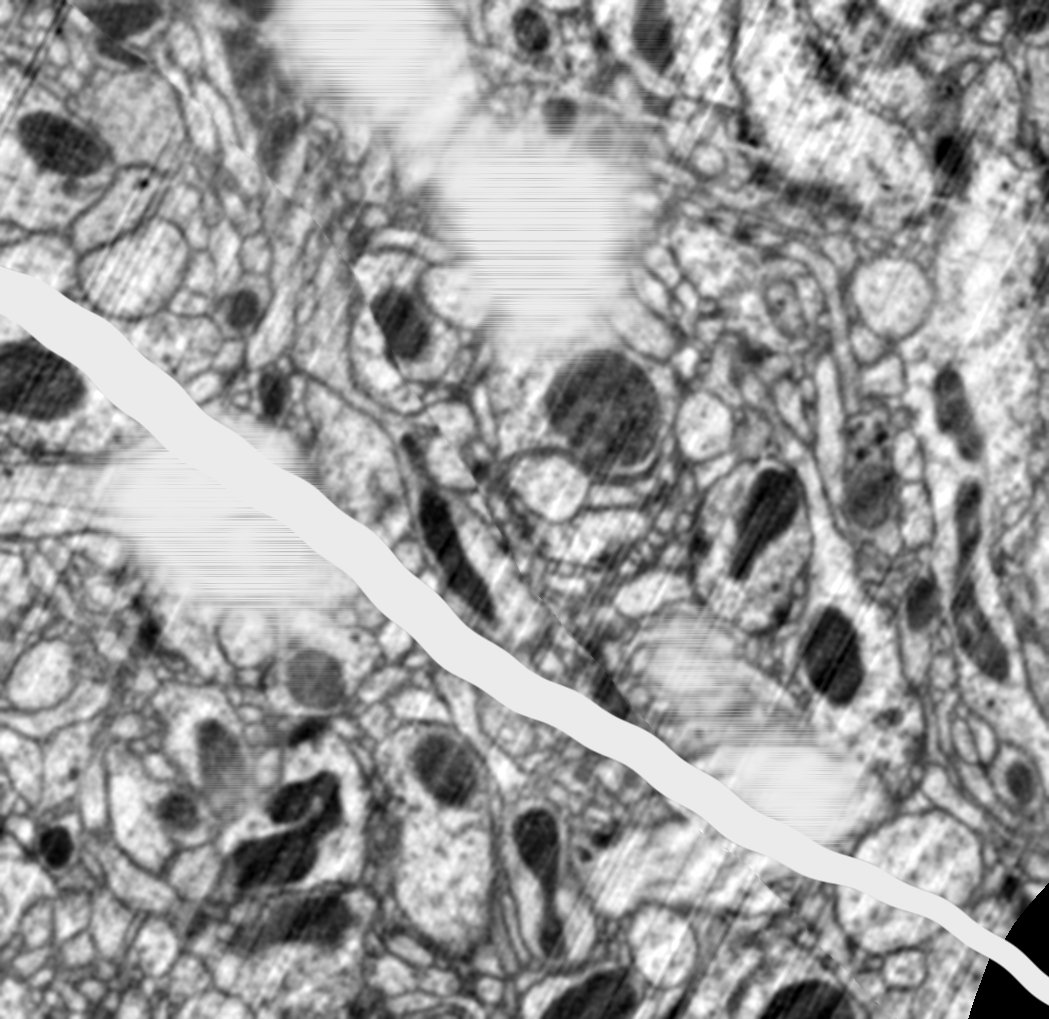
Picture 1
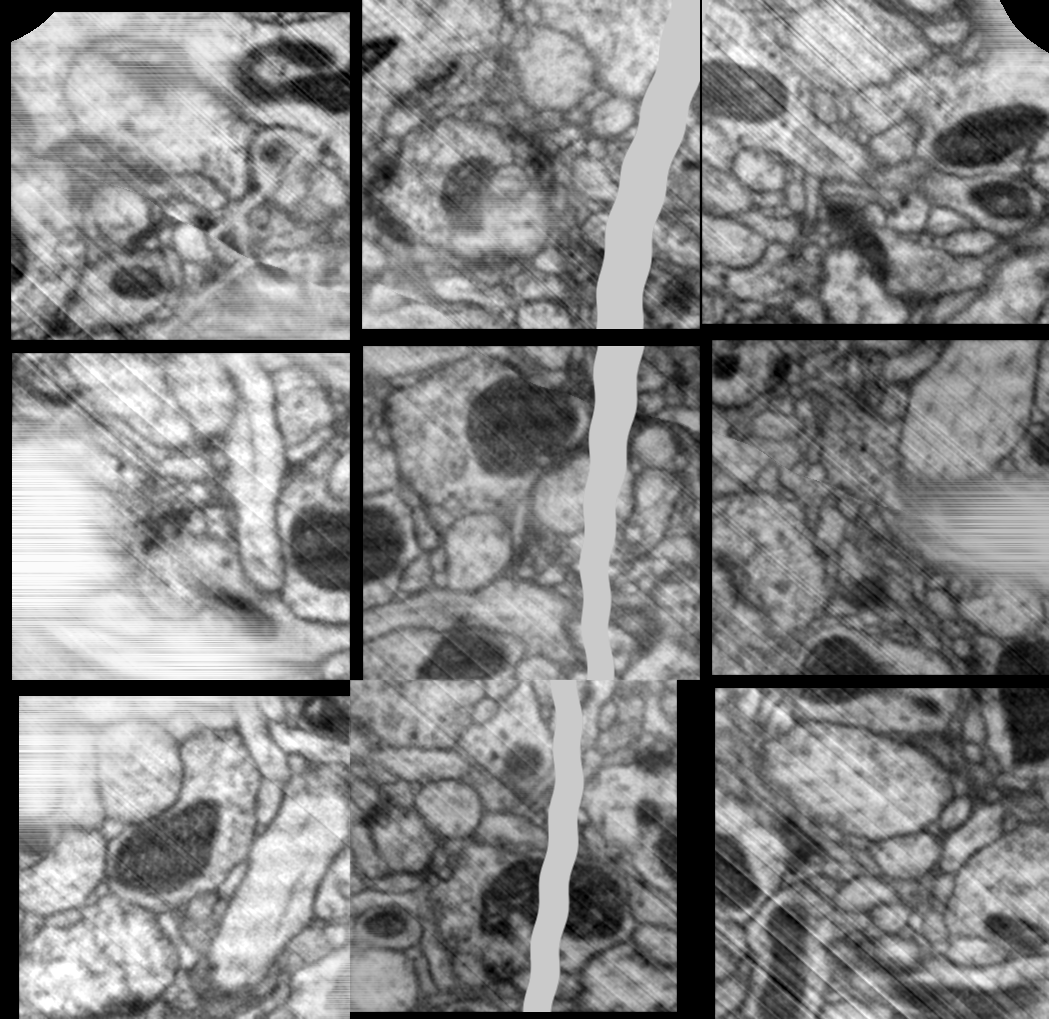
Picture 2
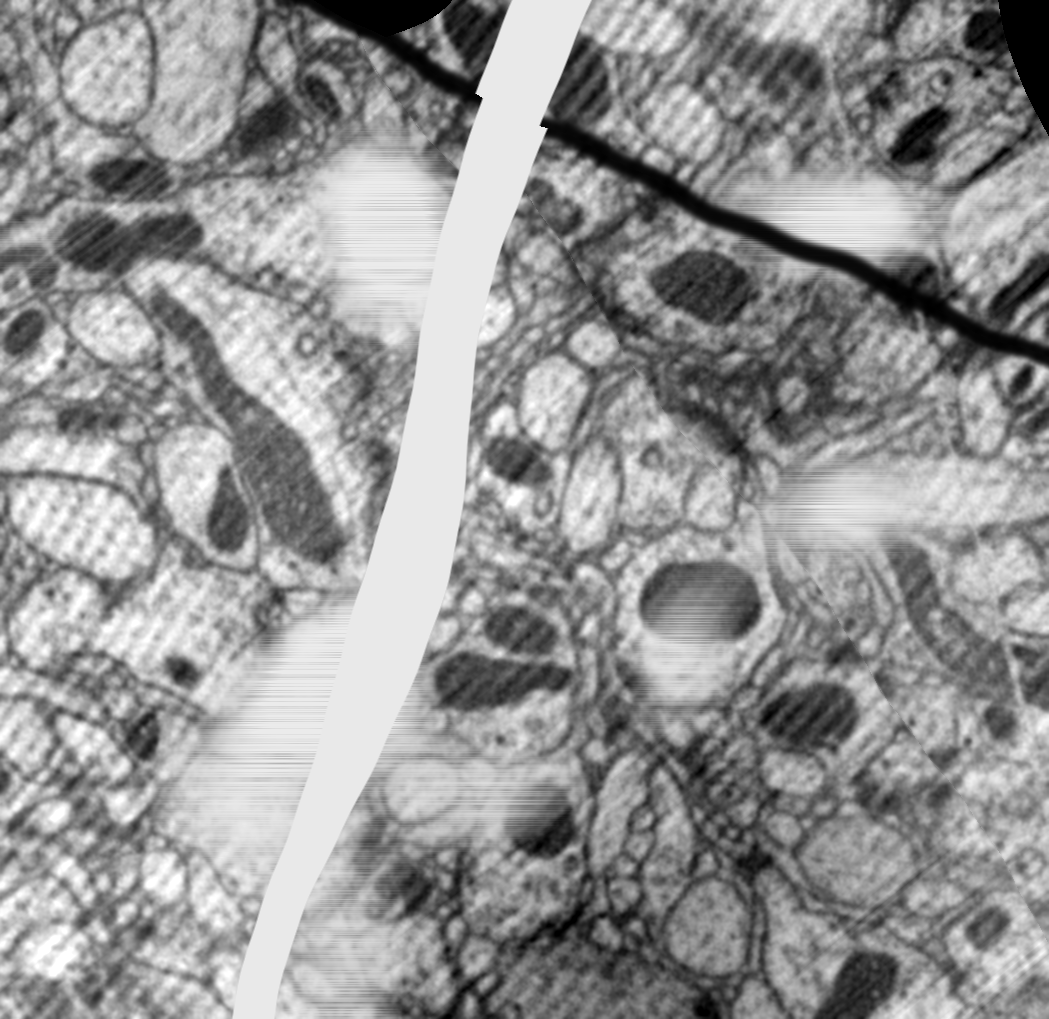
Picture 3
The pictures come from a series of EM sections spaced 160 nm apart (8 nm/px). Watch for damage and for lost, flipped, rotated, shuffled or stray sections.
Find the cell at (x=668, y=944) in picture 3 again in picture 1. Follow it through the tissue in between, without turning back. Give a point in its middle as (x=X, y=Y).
(x=134, y=277)

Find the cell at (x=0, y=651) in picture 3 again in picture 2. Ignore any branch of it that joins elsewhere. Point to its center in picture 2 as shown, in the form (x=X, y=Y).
(x=984, y=827)

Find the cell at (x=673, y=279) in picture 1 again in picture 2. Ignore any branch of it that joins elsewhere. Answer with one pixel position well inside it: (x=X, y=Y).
(x=369, y=255)

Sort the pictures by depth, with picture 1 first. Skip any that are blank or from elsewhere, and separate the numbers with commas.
1, 2, 3

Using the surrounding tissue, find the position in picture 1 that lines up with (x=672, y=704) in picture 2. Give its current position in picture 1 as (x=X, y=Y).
(x=432, y=752)

